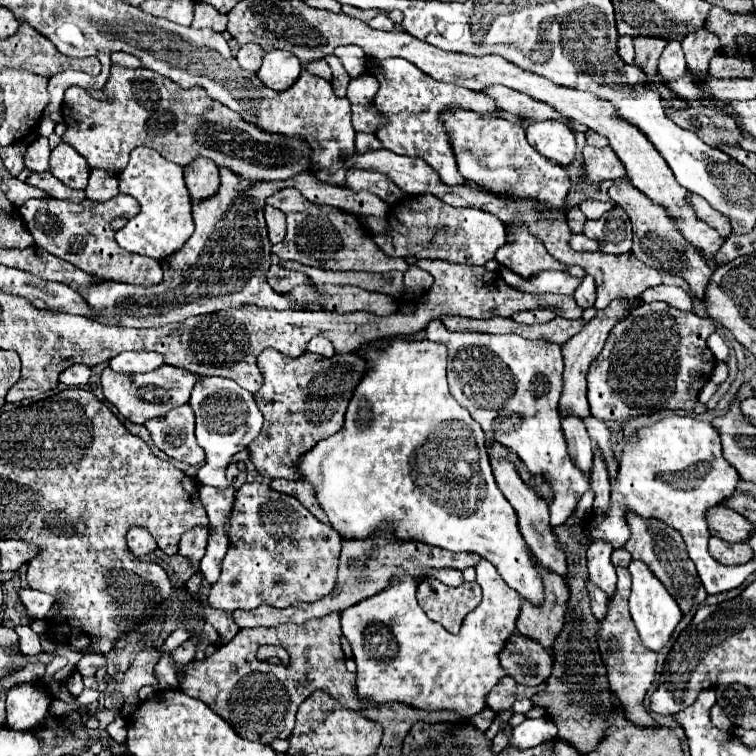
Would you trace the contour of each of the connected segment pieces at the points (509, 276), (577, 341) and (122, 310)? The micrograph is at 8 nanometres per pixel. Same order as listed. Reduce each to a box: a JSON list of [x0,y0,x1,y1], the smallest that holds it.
[[500,266,580,296],[558,300,632,420],[84,168,388,328]]

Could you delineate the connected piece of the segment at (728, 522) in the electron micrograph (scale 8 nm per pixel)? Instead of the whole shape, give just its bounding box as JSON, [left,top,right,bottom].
[706,504,754,542]

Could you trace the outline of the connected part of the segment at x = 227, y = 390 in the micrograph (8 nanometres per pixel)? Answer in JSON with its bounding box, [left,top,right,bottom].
[190,378,262,488]

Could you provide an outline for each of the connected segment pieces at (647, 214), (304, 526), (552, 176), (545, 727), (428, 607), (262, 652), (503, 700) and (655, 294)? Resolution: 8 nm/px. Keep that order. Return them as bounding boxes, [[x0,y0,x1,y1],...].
[[608,178,712,302],[208,484,340,612],[444,110,570,210],[508,718,556,748],[418,578,482,632],[256,646,286,664],[486,676,516,712],[640,284,692,310]]

